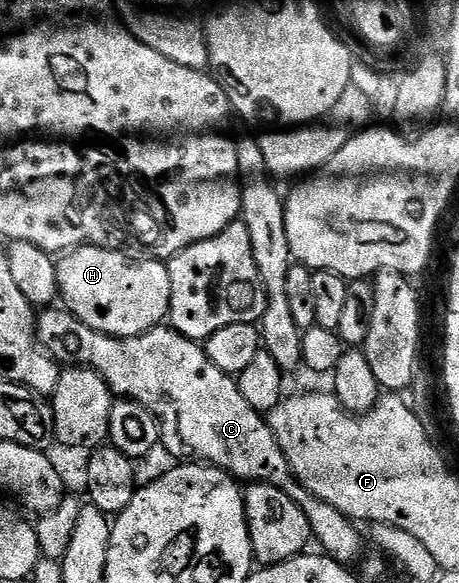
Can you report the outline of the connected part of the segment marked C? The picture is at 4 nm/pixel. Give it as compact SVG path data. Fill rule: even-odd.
M46 309L37 316L38 342L62 365L90 367L110 386L115 396L131 399L144 405L158 418L160 424L160 443L174 461L187 463L205 463L211 467L220 467L230 472L235 479L247 484L267 483L292 497L296 505L308 517L310 529L316 543L330 558L343 565L353 564L353 559L362 551L362 535L357 531L349 515L332 509L323 499L316 498L308 489L304 489L295 479L288 465L288 457L280 449L276 437L272 433L269 422L248 401L244 401L244 393L240 393L235 376L224 373L212 365L206 355L205 346L195 340L181 335L169 325L153 327L148 333L117 339L114 335L105 335L88 325L84 325L77 317L65 309Z

